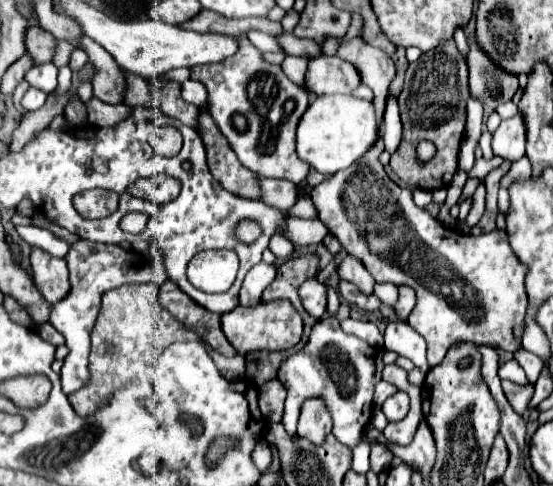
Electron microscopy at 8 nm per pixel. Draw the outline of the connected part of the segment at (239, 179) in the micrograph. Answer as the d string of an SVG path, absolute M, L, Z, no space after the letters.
M201 111L201 139L207 149L207 165L211 175L227 189L233 191L235 195L241 195L245 199L259 199L261 189L257 185L255 175L243 167L229 147L227 139L213 127L213 119L205 111Z

